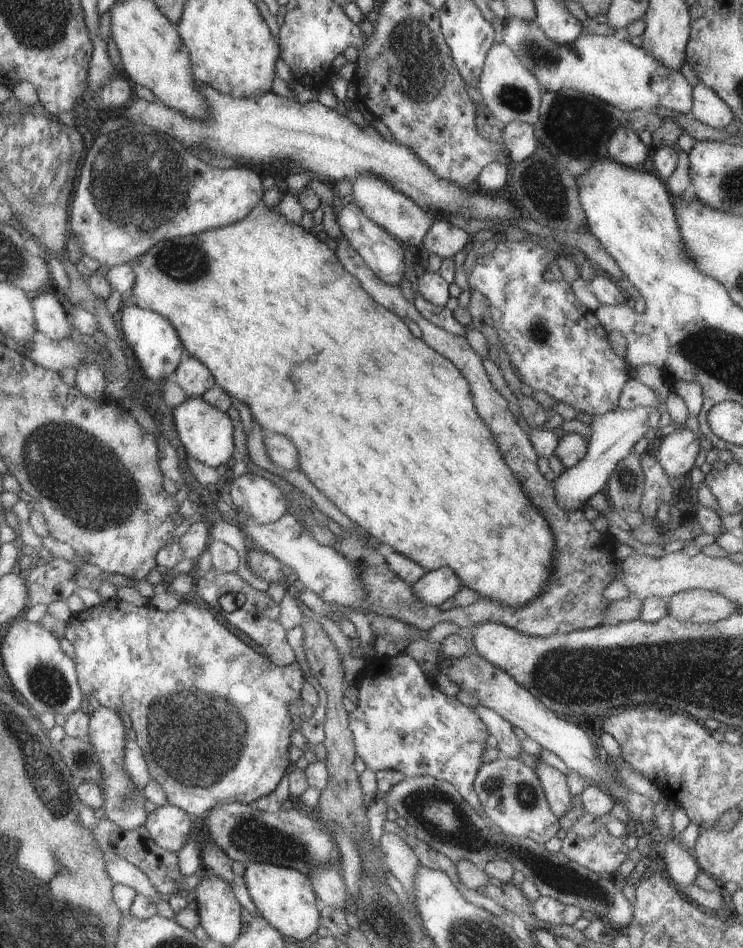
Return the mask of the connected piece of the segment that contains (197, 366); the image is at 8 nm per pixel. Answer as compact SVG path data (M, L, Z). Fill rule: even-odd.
M183 353L181 361L171 378L187 397L201 397L207 390L215 387L215 380L199 360Z

